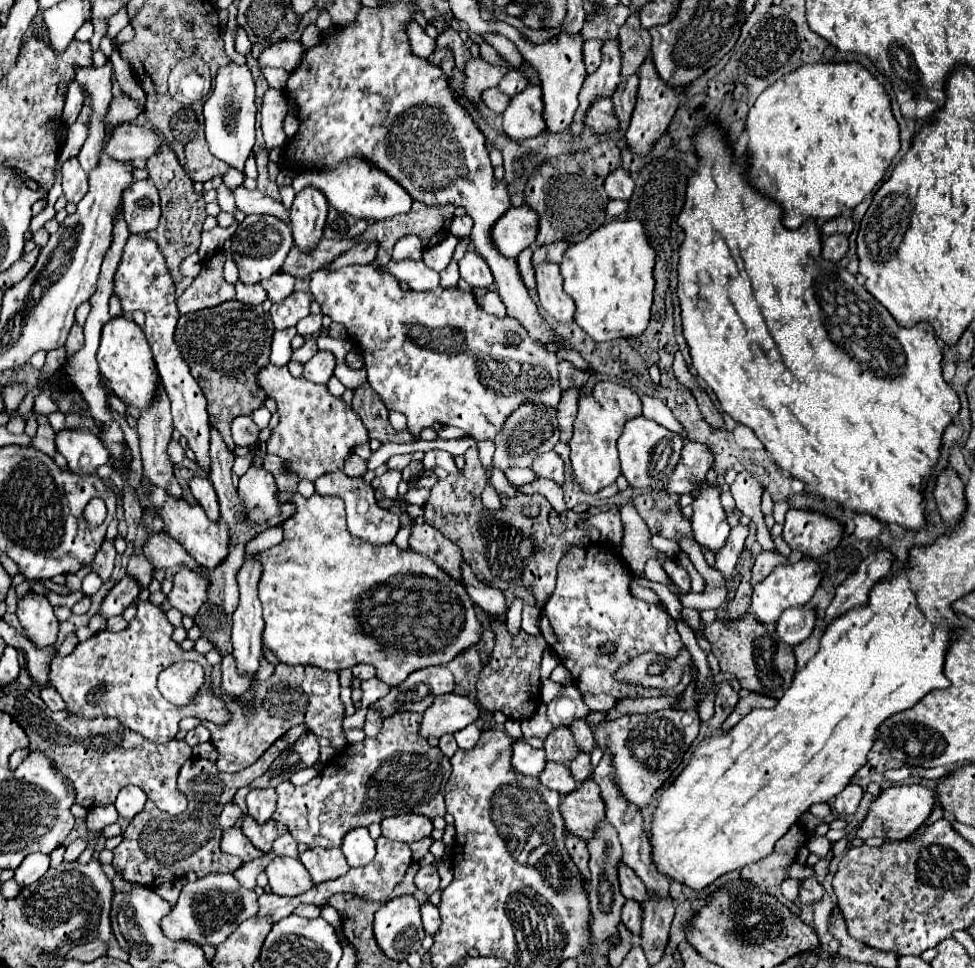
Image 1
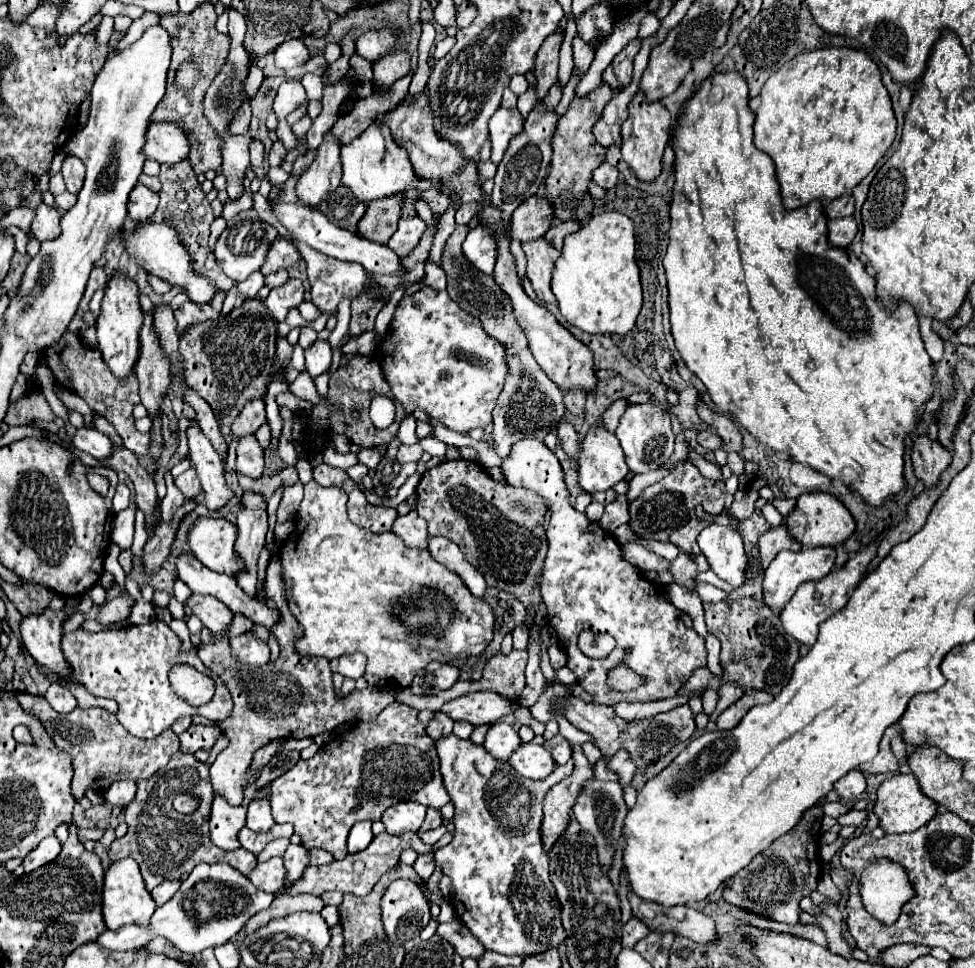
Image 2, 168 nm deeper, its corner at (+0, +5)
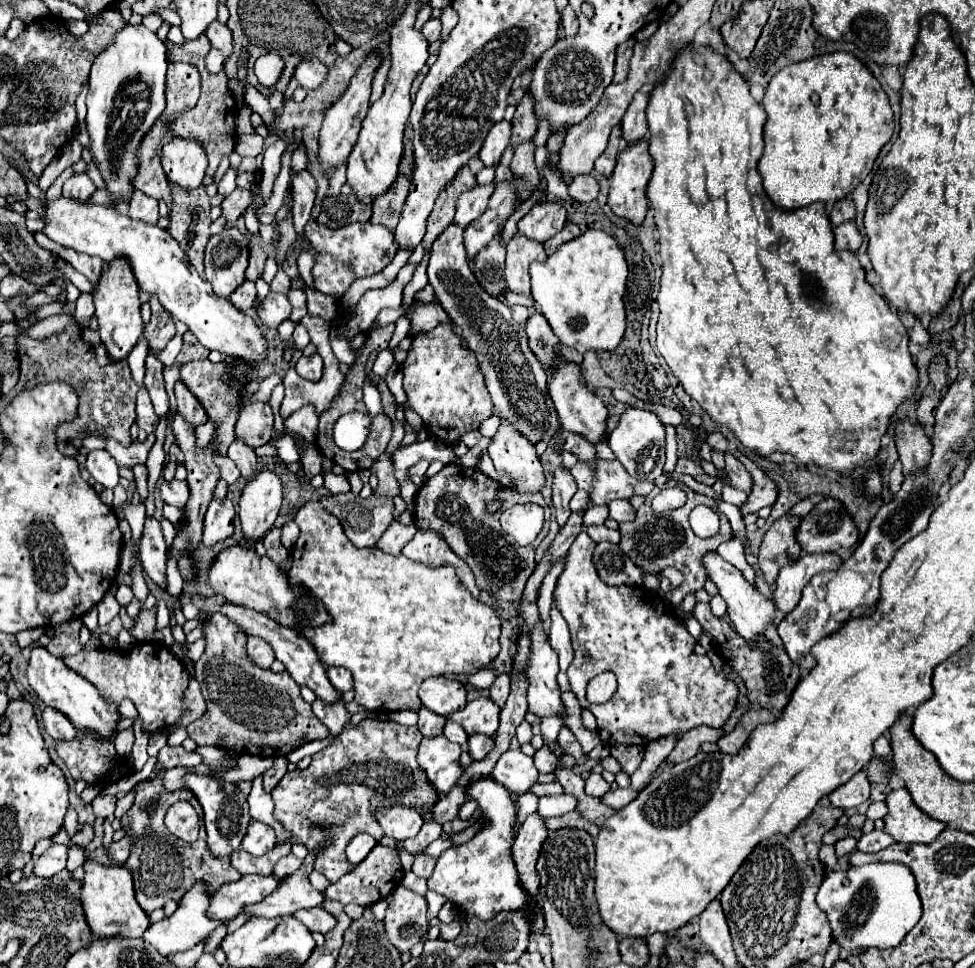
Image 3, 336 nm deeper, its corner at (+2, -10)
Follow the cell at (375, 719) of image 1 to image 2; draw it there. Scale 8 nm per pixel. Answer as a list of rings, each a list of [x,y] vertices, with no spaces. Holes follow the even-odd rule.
[[[192,594],[186,600],[186,606],[194,616],[202,620],[206,628],[216,634],[216,640],[208,646],[200,646],[200,660],[218,674],[224,684],[230,688],[234,696],[232,716],[224,722],[218,722],[220,730],[228,736],[230,744],[222,750],[216,762],[210,766],[210,780],[214,792],[224,796],[230,806],[242,804],[242,788],[258,778],[258,772],[250,772],[252,756],[264,744],[276,738],[314,738],[322,732],[332,732],[342,722],[350,722],[356,718],[358,722],[370,722],[372,716],[382,712],[390,702],[396,699],[396,692],[382,690],[378,687],[367,687],[350,692],[346,698],[338,698],[332,690],[332,670],[328,658],[304,658],[294,652],[294,636],[296,626],[290,624],[290,640],[282,642],[282,654],[276,664],[268,664],[264,668],[242,668],[230,656],[230,644],[224,638],[224,630],[232,620],[232,612],[214,596]]]

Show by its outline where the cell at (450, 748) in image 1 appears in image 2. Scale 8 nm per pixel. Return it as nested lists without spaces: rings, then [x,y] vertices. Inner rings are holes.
[[[436,712],[436,718],[428,724],[426,734],[428,734],[432,740],[440,740],[442,736],[452,734],[452,726],[454,726],[454,722],[452,722],[448,716],[442,716],[442,712]]]

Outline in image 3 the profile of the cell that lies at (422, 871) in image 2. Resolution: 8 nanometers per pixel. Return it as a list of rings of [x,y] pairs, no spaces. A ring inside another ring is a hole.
[[[416,853],[414,855],[414,865],[412,865],[412,871],[424,879],[428,879],[434,871],[434,865],[436,865],[436,859],[426,855],[426,853]]]

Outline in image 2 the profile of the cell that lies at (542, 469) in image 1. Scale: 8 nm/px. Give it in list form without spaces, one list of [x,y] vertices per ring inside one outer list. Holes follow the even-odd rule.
[[[520,440],[514,444],[512,452],[508,458],[502,462],[502,472],[506,474],[508,484],[512,486],[526,486],[540,494],[548,506],[550,512],[550,522],[548,522],[548,556],[546,556],[546,566],[544,566],[544,578],[542,578],[542,602],[546,594],[546,610],[548,610],[548,626],[558,634],[558,642],[564,646],[566,656],[568,656],[568,668],[576,674],[578,684],[592,694],[594,702],[614,706],[620,700],[636,702],[636,700],[658,700],[658,698],[670,698],[676,696],[678,688],[690,678],[690,674],[706,666],[706,648],[704,648],[704,638],[700,638],[694,628],[686,628],[684,622],[680,620],[680,610],[668,602],[664,592],[656,588],[652,582],[648,582],[634,564],[630,564],[620,550],[620,544],[616,538],[608,532],[602,532],[602,528],[594,526],[596,522],[590,522],[586,514],[580,514],[572,508],[570,504],[570,492],[564,482],[564,472],[554,456],[554,452],[538,440]],[[582,630],[592,630],[592,632],[608,632],[616,640],[616,648],[610,652],[606,658],[588,658],[582,654],[578,648],[578,634]],[[618,662],[628,664],[632,670],[638,674],[646,676],[646,684],[640,686],[634,692],[616,692],[608,688],[606,684],[606,672],[614,668]]]

